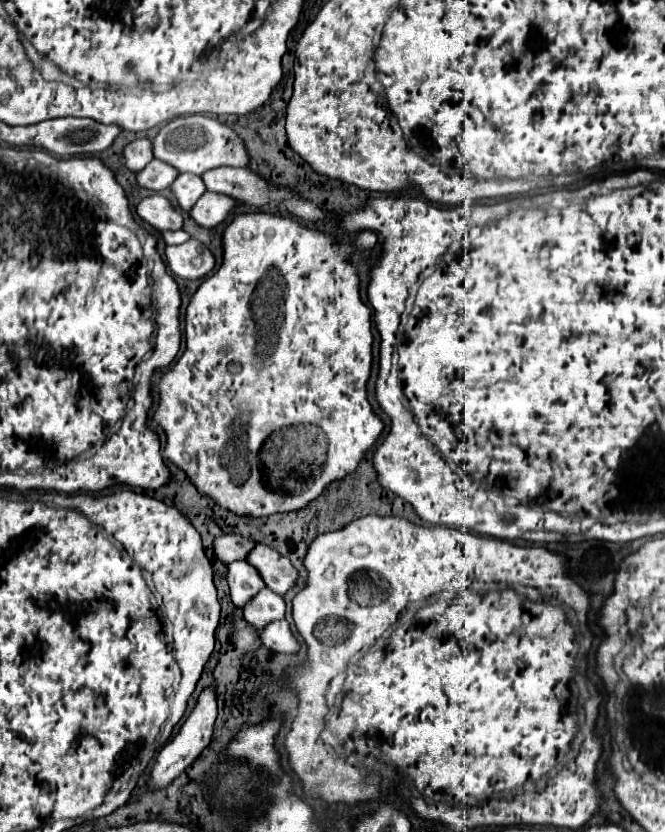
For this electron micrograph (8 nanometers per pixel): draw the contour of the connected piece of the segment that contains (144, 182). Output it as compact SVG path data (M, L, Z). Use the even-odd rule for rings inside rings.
M154 159L146 165L144 171L138 173L138 183L152 191L164 191L170 187L170 183L176 179L176 175L180 175L180 171L176 171L172 165Z

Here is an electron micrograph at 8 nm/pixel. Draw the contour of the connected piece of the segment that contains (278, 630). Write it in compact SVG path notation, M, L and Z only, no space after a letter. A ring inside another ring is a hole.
M286 619L270 623L266 629L260 631L260 637L262 637L264 647L268 647L276 653L290 653L292 655L292 653L300 651L300 643L292 635L290 625L288 625Z

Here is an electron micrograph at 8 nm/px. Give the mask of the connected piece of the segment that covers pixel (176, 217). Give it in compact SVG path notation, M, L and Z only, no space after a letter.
M152 195L138 203L138 215L150 223L156 231L182 229L182 215L172 207L172 203L164 195Z

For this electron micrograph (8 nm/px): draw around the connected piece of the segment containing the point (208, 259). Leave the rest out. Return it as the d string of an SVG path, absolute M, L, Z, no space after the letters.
M190 239L176 247L166 247L166 257L172 273L182 279L202 279L216 265L212 251L196 239Z

